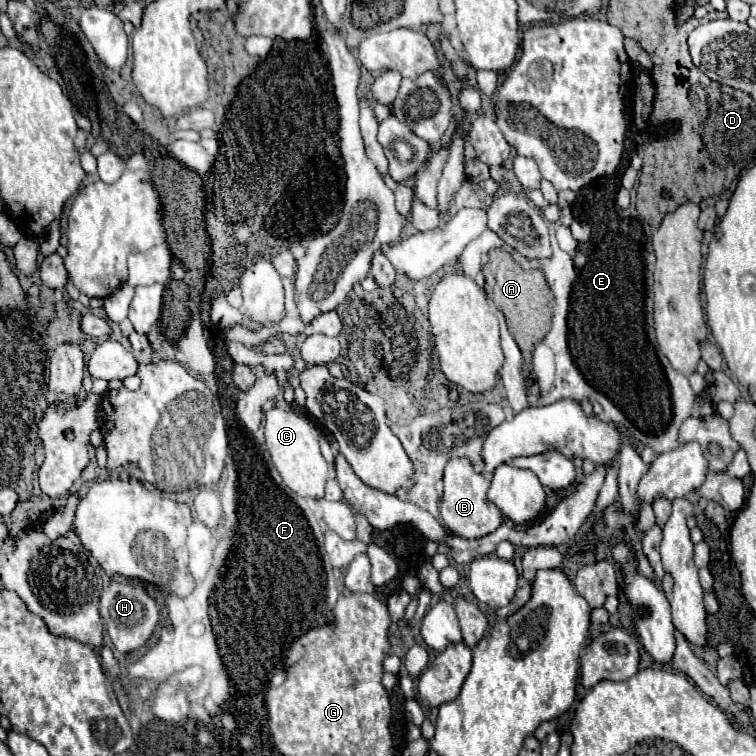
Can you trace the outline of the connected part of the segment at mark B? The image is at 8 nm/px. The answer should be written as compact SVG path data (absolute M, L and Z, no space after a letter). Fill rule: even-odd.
M464 458L450 460L444 470L444 494L442 494L442 506L440 506L440 518L444 526L462 538L482 538L494 532L502 524L502 514L486 498L488 488L490 488L490 482L482 474L474 472L468 460Z

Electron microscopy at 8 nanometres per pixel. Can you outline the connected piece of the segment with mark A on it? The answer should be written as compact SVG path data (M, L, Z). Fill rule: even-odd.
M494 250L490 254L490 262L484 266L484 278L486 278L486 292L488 298L494 302L494 306L504 312L506 324L510 334L514 336L516 344L520 346L522 354L526 360L530 360L530 354L538 342L546 336L550 330L550 320L552 320L552 306L554 306L554 296L546 286L544 274L540 270L522 270L510 254L504 250ZM538 310L540 310L540 326L538 326Z

